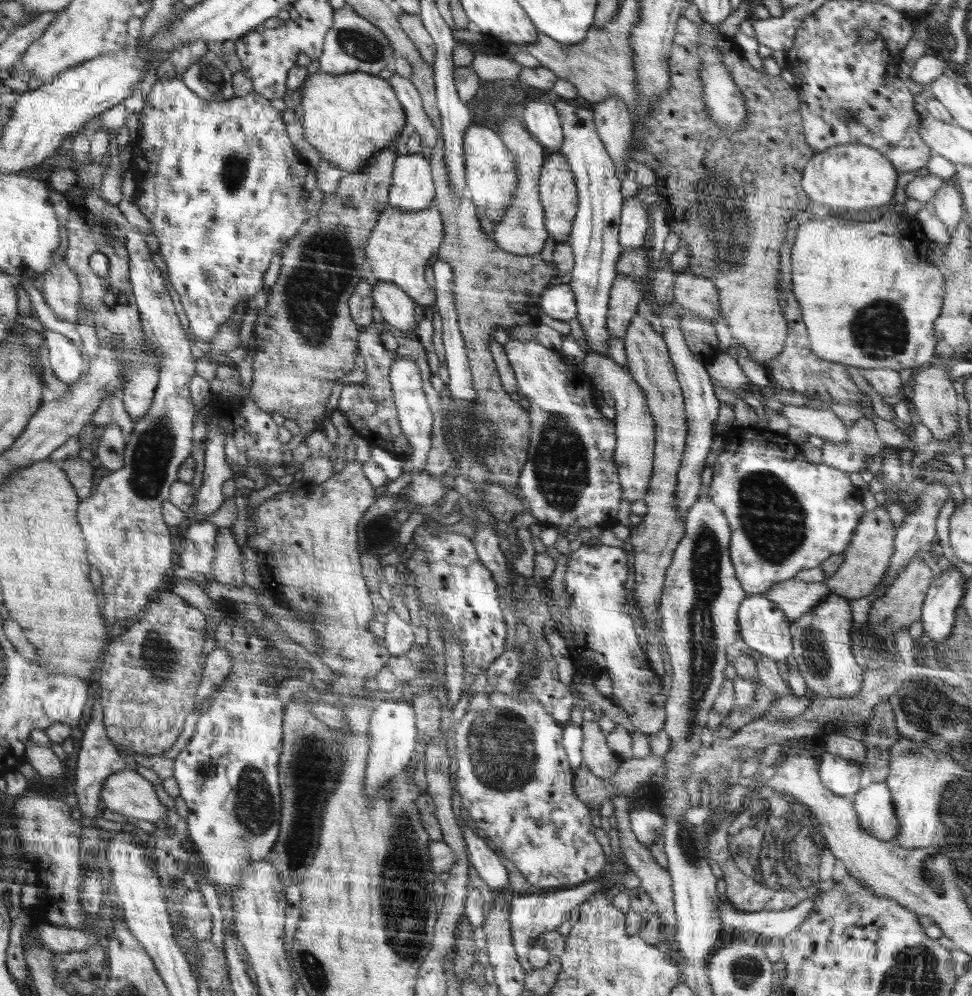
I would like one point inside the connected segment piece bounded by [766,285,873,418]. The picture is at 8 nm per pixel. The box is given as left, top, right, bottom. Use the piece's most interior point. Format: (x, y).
(797, 368)

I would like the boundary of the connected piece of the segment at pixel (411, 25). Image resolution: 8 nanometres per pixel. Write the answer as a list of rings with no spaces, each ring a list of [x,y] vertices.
[[[404,11],[397,19],[400,21],[401,28],[412,38],[413,43],[420,50],[421,57],[433,67],[437,56],[437,45],[421,17]]]

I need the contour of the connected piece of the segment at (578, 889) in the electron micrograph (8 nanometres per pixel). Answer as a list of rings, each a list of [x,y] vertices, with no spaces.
[[[599,877],[598,880],[590,880],[590,882],[584,884],[577,884],[574,888],[551,890],[532,895],[511,895],[511,909],[509,914],[511,937],[515,953],[517,954],[517,959],[522,965],[525,973],[532,972],[534,969],[529,963],[528,953],[533,945],[537,943],[538,936],[548,930],[557,930],[560,924],[566,922],[566,920],[570,918],[570,910],[575,906],[580,906],[598,889],[604,890],[604,887],[601,886],[602,877]]]

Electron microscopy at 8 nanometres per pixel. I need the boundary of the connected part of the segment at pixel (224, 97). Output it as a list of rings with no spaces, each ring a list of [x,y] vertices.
[[[206,51],[182,73],[182,82],[196,96],[226,102],[235,97],[233,72],[216,53]]]

